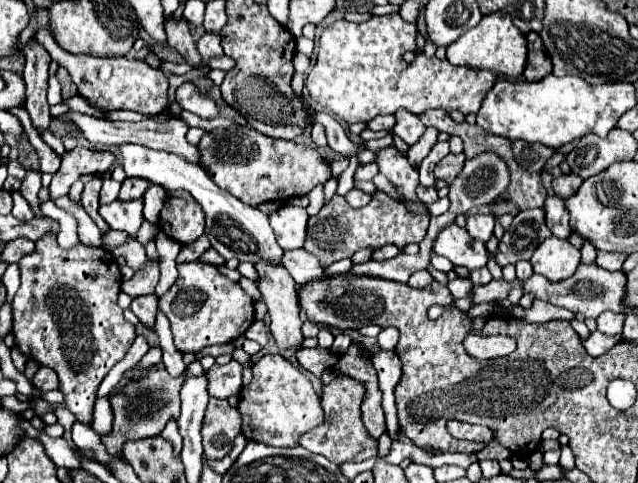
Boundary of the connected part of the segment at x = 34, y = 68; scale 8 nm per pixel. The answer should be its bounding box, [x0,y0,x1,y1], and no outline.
[22,40,50,130]

